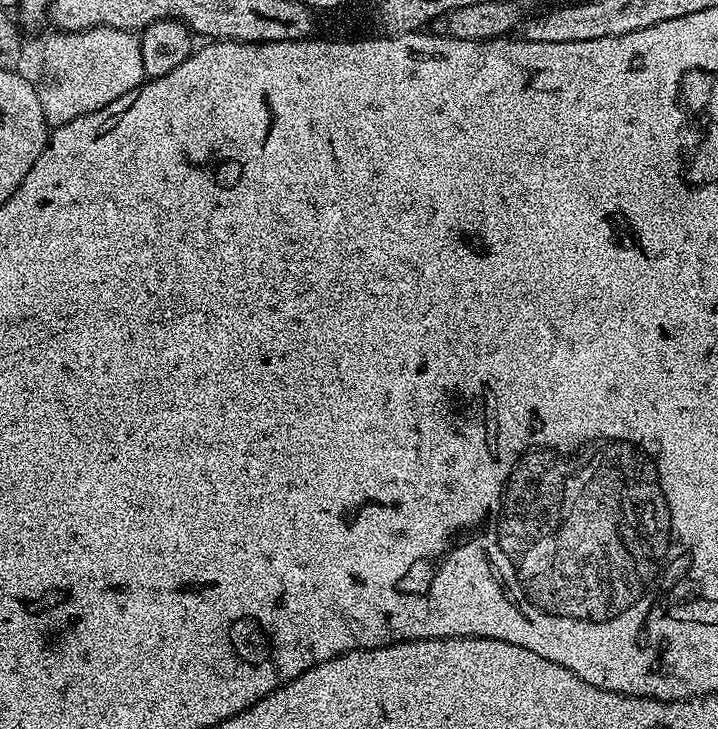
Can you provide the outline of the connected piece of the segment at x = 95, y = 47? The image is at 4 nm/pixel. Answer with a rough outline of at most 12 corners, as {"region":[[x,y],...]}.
{"region":[[57,31],[38,80],[52,128],[145,83],[139,35]]}

